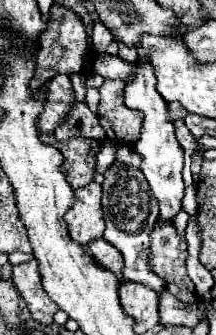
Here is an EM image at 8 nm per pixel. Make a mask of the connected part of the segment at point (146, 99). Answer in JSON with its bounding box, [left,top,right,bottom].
[124,64,184,222]

